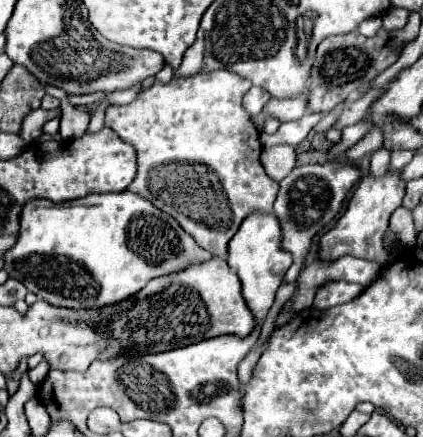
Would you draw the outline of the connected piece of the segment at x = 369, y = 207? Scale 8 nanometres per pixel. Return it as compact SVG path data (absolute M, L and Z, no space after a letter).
M381 147L371 155L371 167L369 167L371 175L365 177L359 183L359 187L355 189L353 197L349 199L345 215L341 215L341 219L335 223L335 227L329 229L321 237L319 251L317 251L319 261L333 263L333 261L341 259L343 255L353 255L377 261L381 266L386 266L396 259L396 256L388 256L389 253L383 249L383 237L389 229L389 213L393 213L393 209L401 207L401 199L405 195L405 183L397 177L399 173L389 175L387 165L389 165L389 151L385 147Z

